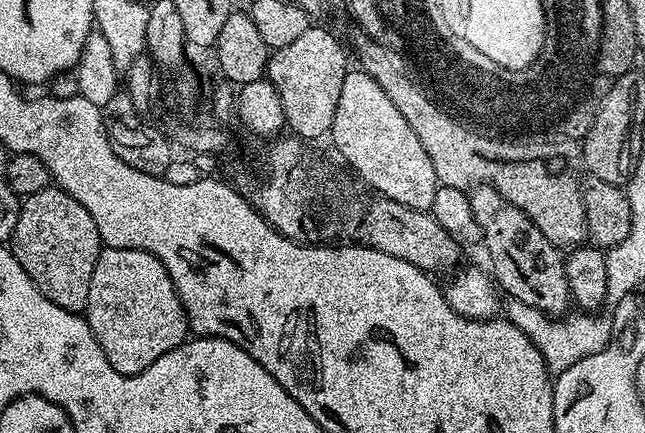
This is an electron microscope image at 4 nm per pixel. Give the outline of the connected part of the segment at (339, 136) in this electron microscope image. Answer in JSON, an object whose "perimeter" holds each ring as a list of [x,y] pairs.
{"perimeter":[[[350,70],[342,82],[338,110],[334,110],[331,140],[341,158],[372,187],[369,189],[373,193],[414,210],[426,212],[431,209],[438,181],[426,149],[418,142],[418,134],[410,130],[406,118],[402,118],[398,106],[390,102],[386,90],[363,70]]]}

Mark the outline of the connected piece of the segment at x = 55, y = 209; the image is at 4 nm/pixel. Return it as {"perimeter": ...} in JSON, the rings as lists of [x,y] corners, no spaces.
{"perimeter":[[[55,186],[23,197],[10,251],[36,288],[42,290],[47,300],[62,306],[62,310],[80,314],[87,309],[90,277],[101,247],[98,226],[78,198],[70,198],[70,194]]]}

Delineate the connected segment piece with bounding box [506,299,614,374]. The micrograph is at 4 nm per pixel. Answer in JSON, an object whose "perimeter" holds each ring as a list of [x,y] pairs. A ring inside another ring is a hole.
{"perimeter":[[[509,299],[506,304],[506,319],[512,324],[519,324],[520,329],[534,342],[534,346],[538,346],[544,364],[552,374],[564,372],[570,366],[574,366],[574,362],[582,362],[582,358],[602,350],[613,338],[614,329],[607,315],[589,314],[583,310],[576,310],[573,313],[573,316],[564,314],[559,318],[553,318],[542,310],[534,310],[534,306],[522,308],[517,300]],[[520,312],[524,317],[520,318]]]}

